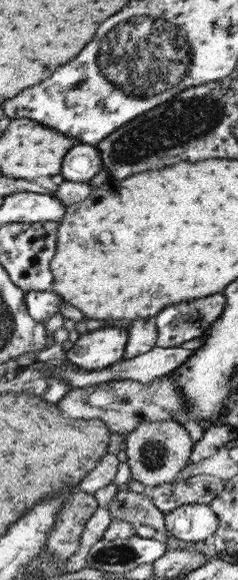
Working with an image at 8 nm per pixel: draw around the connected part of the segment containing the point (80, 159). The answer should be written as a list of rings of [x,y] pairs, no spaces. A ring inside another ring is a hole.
[[[79,144],[67,152],[62,162],[60,174],[67,181],[90,181],[103,171],[99,148],[95,144]]]

